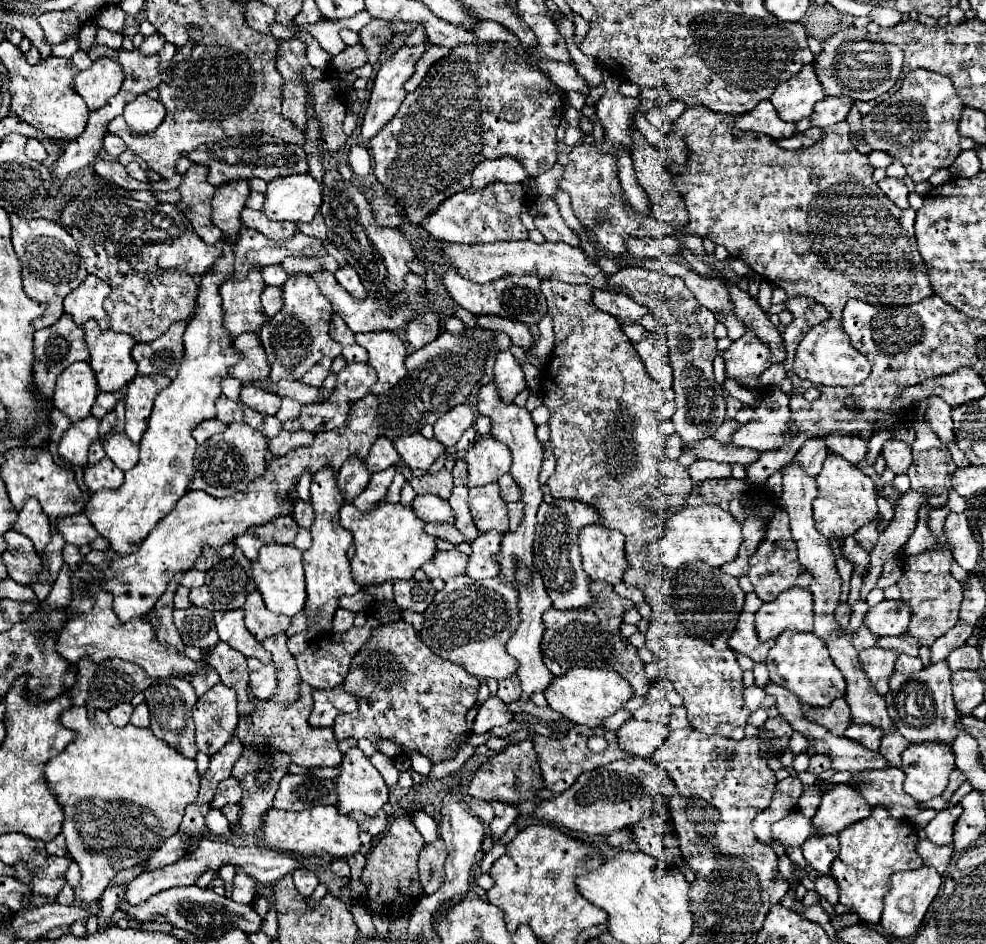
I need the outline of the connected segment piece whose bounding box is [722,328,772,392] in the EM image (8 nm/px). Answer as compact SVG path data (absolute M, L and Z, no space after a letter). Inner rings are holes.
M748 328L746 334L722 354L722 358L726 362L726 376L740 380L742 386L760 392L754 380L772 364L768 344L758 340L758 336Z

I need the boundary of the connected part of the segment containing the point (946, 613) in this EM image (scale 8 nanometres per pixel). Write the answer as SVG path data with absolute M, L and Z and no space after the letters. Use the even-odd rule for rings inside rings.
M946 504L944 508L932 510L932 516L928 520L928 526L936 538L940 540L942 550L926 551L924 554L906 558L904 568L902 568L902 576L898 580L902 600L908 602L914 612L912 624L908 626L908 634L918 640L918 646L932 646L940 636L944 636L956 624L958 612L960 612L962 588L960 588L960 582L950 574L952 552L950 552L950 545L943 531L944 516L948 516L948 514L950 514L950 506Z

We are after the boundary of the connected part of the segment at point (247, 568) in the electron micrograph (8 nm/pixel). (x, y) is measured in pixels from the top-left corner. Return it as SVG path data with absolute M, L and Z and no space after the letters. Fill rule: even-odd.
M236 548L234 556L214 564L206 572L206 582L190 590L194 606L208 610L236 610L246 602L248 592L256 590L252 562Z

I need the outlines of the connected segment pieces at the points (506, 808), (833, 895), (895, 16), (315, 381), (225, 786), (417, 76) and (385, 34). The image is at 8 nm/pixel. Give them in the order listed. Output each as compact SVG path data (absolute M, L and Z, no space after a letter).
M492 802L492 808L494 808L494 820L490 824L490 828L492 828L492 842L498 844L500 838L502 838L502 834L516 820L518 808L510 806L510 804L502 804L502 802Z
M822 876L814 880L814 890L824 896L830 904L838 904L838 886L832 876Z
M876 8L868 14L868 18L870 18L870 22L876 22L878 26L888 28L888 26L896 26L900 22L900 12L886 10L886 8Z
M314 364L314 368L312 370L308 370L308 374L302 378L302 382L304 384L308 384L308 386L316 386L316 388L320 388L322 386L322 382L326 380L326 376L328 376L328 364Z
M232 776L224 782L220 782L220 788L216 790L216 796L212 800L212 808L222 808L226 804L238 804L242 800L242 784Z
M430 46L430 48L426 48L426 52L422 54L422 58L416 62L416 72L414 72L414 76L408 80L408 84L404 84L406 92L414 92L414 90L418 88L418 84L422 82L422 78L426 76L428 68L430 68L438 58L446 56L448 52L450 52L450 48L444 48L444 46Z
M376 18L366 28L360 30L360 40L362 40L362 44L366 44L370 64L378 62L380 46L390 42L390 38L392 38L392 30L388 28L388 24L382 20L376 20Z

